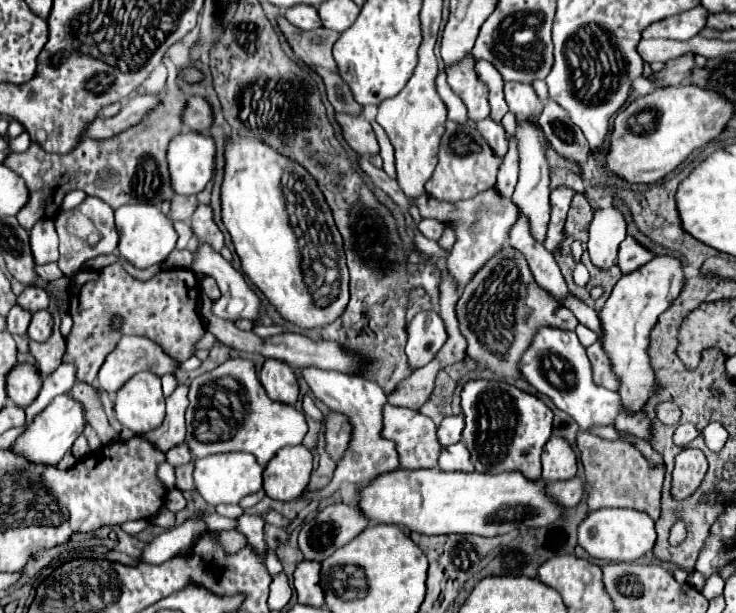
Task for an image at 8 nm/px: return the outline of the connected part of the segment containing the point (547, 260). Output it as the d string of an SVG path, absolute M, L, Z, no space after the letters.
M517 220L517 224L513 226L513 232L509 234L509 246L525 256L529 270L541 288L549 288L549 292L553 292L555 296L565 296L565 292L569 292L555 258L545 252L543 244L537 244L537 240L529 236L525 220Z

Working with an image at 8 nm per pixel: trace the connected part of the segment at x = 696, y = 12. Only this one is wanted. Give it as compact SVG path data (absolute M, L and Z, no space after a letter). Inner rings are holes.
M693 8L689 12L659 20L649 24L641 38L669 38L669 40L689 40L705 28L705 8Z

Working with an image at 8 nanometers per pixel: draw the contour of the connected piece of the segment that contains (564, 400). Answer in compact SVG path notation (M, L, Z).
M551 326L539 328L531 340L531 346L519 360L519 372L531 386L549 396L559 410L567 412L579 424L579 430L589 430L599 424L613 424L617 416L617 392L593 384L589 358L573 330Z

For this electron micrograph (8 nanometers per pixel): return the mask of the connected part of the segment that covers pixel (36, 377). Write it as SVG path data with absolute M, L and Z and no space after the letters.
M17 364L5 380L7 396L21 408L27 408L41 390L41 374L33 364Z

